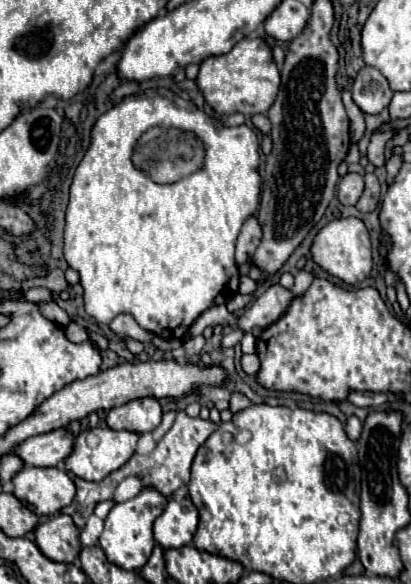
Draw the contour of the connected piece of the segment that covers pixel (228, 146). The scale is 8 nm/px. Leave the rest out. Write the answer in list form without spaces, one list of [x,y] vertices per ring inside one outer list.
[[[152,89],[125,97],[116,107],[106,111],[96,121],[90,149],[76,169],[64,227],[64,257],[80,275],[86,313],[98,323],[110,323],[116,315],[128,313],[142,329],[170,339],[174,329],[188,329],[208,307],[228,303],[230,297],[238,293],[240,285],[234,259],[236,237],[242,223],[256,213],[260,201],[262,179],[258,173],[258,151],[260,145],[250,127],[238,125],[226,129],[218,119],[202,113],[192,101],[180,99],[174,105]]]

